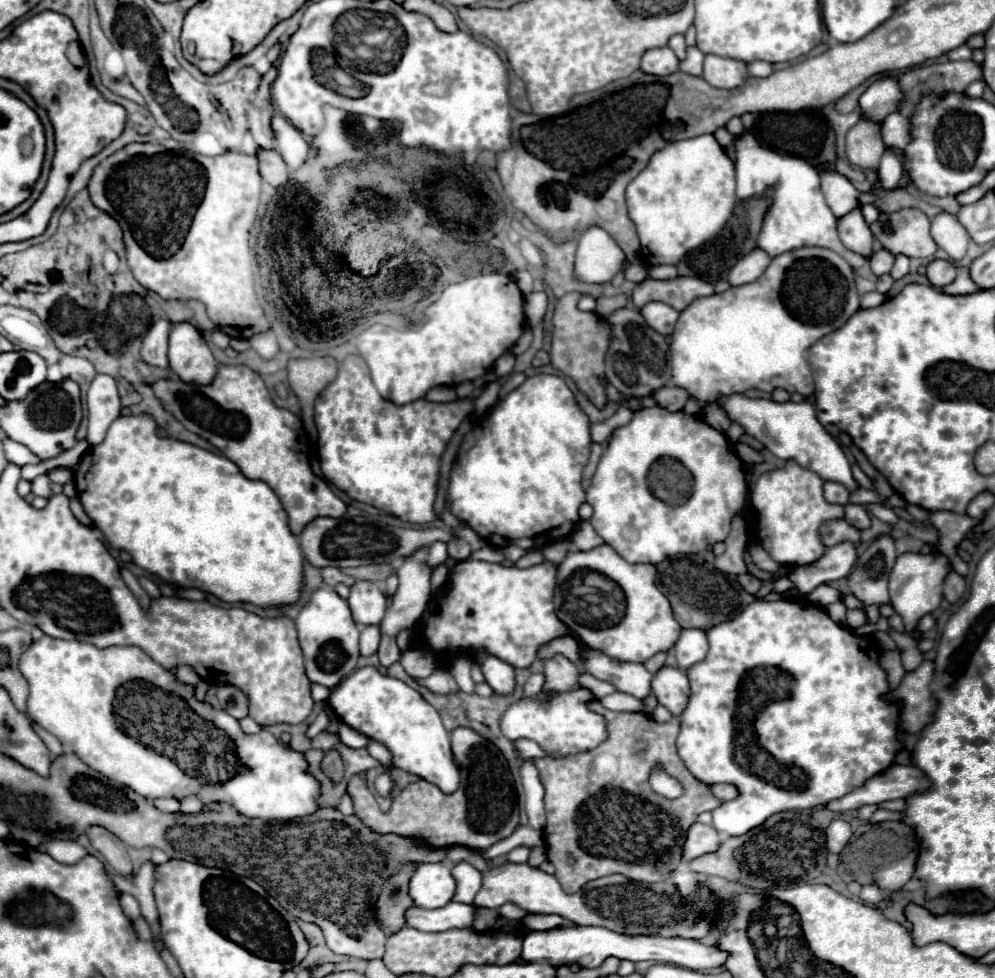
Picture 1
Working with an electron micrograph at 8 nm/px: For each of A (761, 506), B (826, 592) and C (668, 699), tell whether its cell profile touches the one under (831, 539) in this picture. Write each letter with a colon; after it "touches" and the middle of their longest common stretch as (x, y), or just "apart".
A: touches (820, 531)
B: apart
C: apart

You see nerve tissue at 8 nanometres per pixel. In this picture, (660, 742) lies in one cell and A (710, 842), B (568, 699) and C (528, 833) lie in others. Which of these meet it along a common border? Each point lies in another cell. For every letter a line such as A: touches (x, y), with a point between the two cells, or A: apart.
A: touches (684, 842)
B: touches (593, 748)
C: touches (544, 837)

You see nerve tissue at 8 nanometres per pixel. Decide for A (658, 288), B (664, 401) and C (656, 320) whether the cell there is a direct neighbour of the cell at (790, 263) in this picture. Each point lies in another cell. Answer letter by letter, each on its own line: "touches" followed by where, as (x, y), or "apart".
A: touches (696, 299)
B: touches (681, 388)
C: touches (675, 323)

